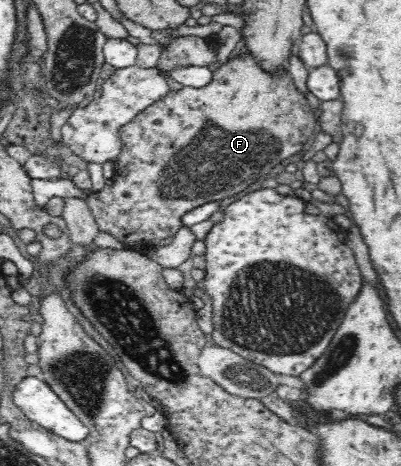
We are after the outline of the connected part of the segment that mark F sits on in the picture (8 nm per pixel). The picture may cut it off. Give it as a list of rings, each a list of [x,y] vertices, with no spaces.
[[[248,52],[247,54],[239,54],[234,58],[229,59],[224,64],[220,64],[216,70],[213,71],[212,82],[204,88],[191,89],[190,87],[183,87],[177,92],[170,92],[164,98],[148,105],[140,114],[137,114],[130,122],[120,126],[121,151],[114,161],[115,173],[112,176],[112,184],[106,185],[100,191],[92,191],[92,194],[87,198],[87,205],[94,215],[97,226],[100,232],[109,233],[122,242],[125,248],[135,250],[140,247],[142,249],[152,250],[154,246],[160,244],[160,240],[173,237],[176,232],[183,226],[181,216],[193,208],[201,204],[208,204],[208,201],[224,200],[228,196],[240,194],[242,190],[246,190],[250,184],[258,182],[263,176],[275,169],[279,162],[298,155],[301,150],[304,150],[304,144],[314,136],[318,122],[314,118],[314,111],[308,101],[306,101],[305,94],[296,89],[296,84],[289,74],[287,69],[278,69],[275,73],[268,73],[266,69],[260,67],[258,61],[254,59],[254,55]]]

